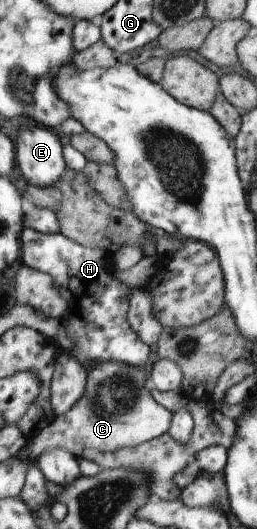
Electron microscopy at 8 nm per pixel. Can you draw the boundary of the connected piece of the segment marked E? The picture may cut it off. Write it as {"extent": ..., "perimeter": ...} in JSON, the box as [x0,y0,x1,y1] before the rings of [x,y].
{"extent":[17,123,70,187],"perimeter":[[[33,123],[18,131],[17,164],[28,185],[57,187],[70,169],[62,141],[50,128]]]}

